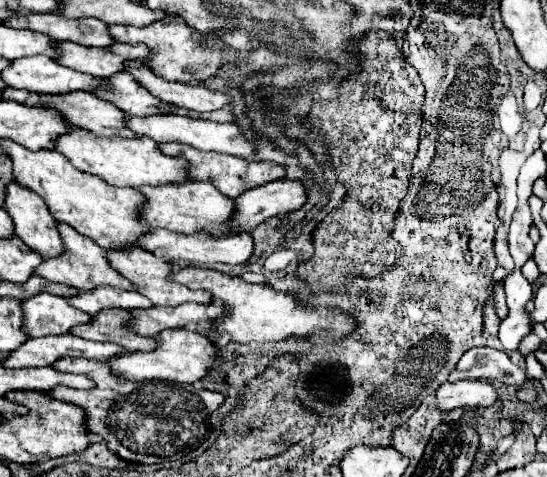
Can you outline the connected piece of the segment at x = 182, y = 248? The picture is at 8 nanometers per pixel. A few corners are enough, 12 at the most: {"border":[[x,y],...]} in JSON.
{"border":[[169,230],[145,236],[141,248],[181,264],[245,264],[249,232],[213,240]]}

